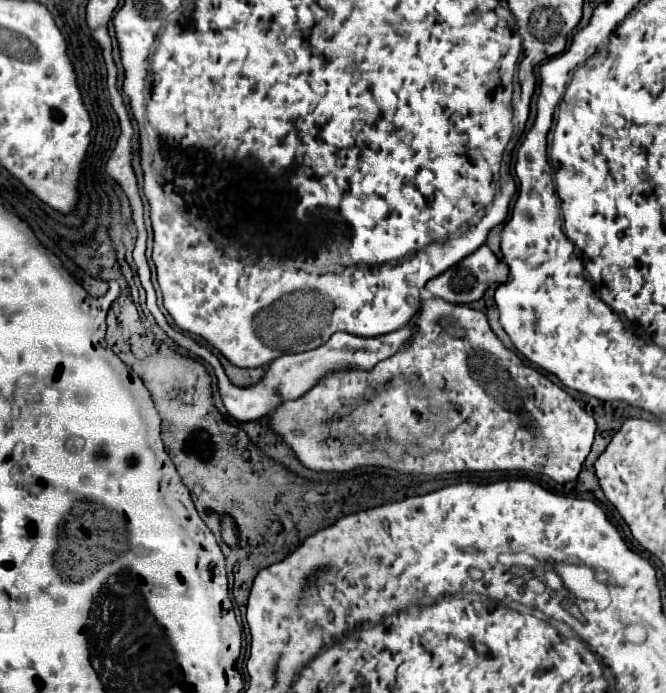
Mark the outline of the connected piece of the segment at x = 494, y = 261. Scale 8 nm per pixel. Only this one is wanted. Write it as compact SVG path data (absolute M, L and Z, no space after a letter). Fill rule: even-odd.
M482 246L474 254L464 258L460 264L448 268L444 274L440 274L438 278L430 280L426 284L426 290L432 296L442 298L442 300L452 302L452 304L470 304L474 300L480 300L484 296L484 292L492 284L502 284L502 282L506 282L506 278L508 278L508 266L504 262L500 262L488 246Z

